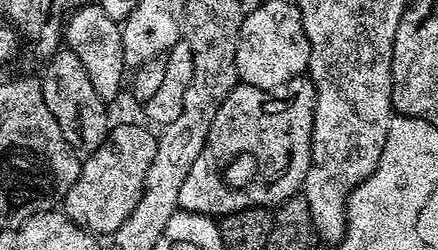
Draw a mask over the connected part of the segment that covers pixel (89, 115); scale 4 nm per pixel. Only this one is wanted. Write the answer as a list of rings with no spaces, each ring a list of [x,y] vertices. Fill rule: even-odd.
[[[62,47],[44,61],[45,73],[40,73],[43,102],[47,102],[47,110],[55,114],[55,122],[59,122],[59,130],[63,138],[78,153],[88,154],[96,150],[106,138],[111,127],[109,116],[105,113],[106,101],[95,94],[95,86],[91,86],[91,78],[87,78],[87,70],[83,70],[83,62],[70,48]]]

